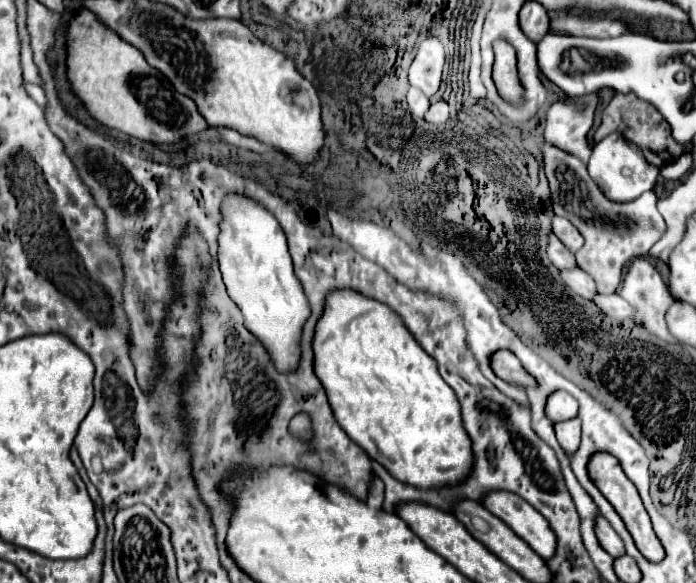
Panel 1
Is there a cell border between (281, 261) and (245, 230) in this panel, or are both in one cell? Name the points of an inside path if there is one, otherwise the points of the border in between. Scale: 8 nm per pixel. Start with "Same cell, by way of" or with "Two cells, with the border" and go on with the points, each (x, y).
Same cell, by way of (262, 246)

